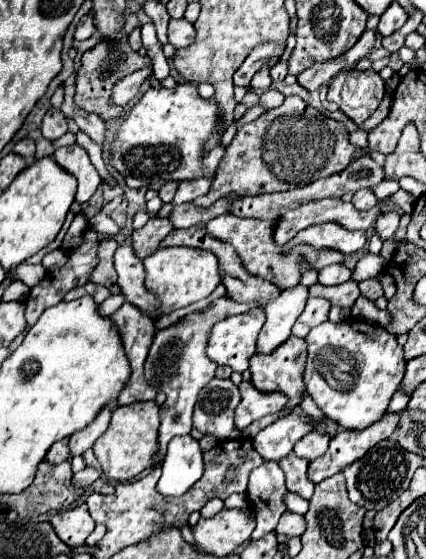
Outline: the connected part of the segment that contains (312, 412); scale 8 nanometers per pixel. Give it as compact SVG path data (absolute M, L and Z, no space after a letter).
M305 391L305 395L301 395L301 401L303 403L299 403L299 407L309 415L309 417L313 417L313 419L321 419L321 417L325 417L319 409L317 409L317 405L313 403L313 399L311 399L311 395Z

